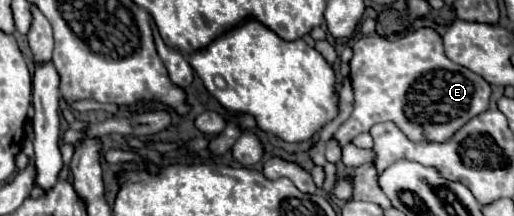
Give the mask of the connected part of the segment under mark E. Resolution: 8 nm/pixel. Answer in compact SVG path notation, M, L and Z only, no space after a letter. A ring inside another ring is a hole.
M420 28L394 42L378 34L362 36L352 44L352 50L354 54L350 60L350 82L354 90L354 110L332 136L340 146L346 146L362 132L368 132L376 122L388 120L396 122L396 126L400 126L400 130L414 142L446 142L460 126L488 110L490 84L472 70L448 60L442 48L442 38L432 28Z

